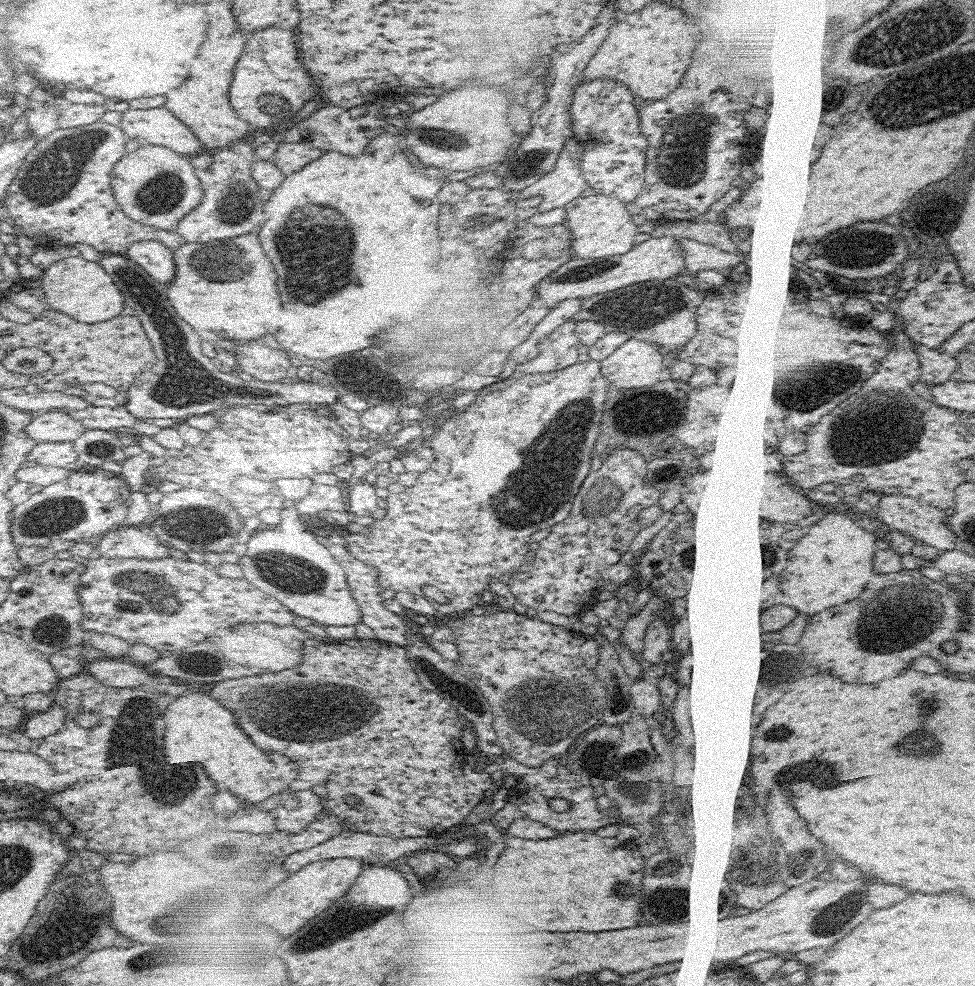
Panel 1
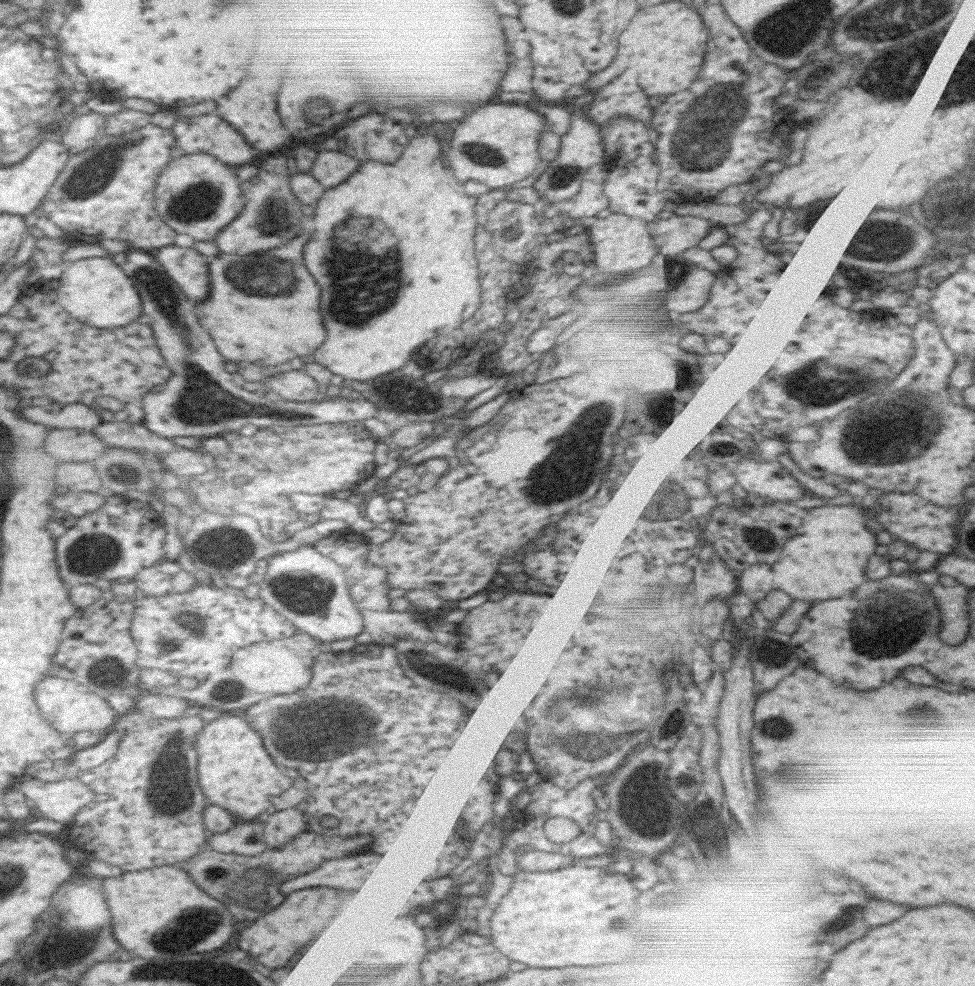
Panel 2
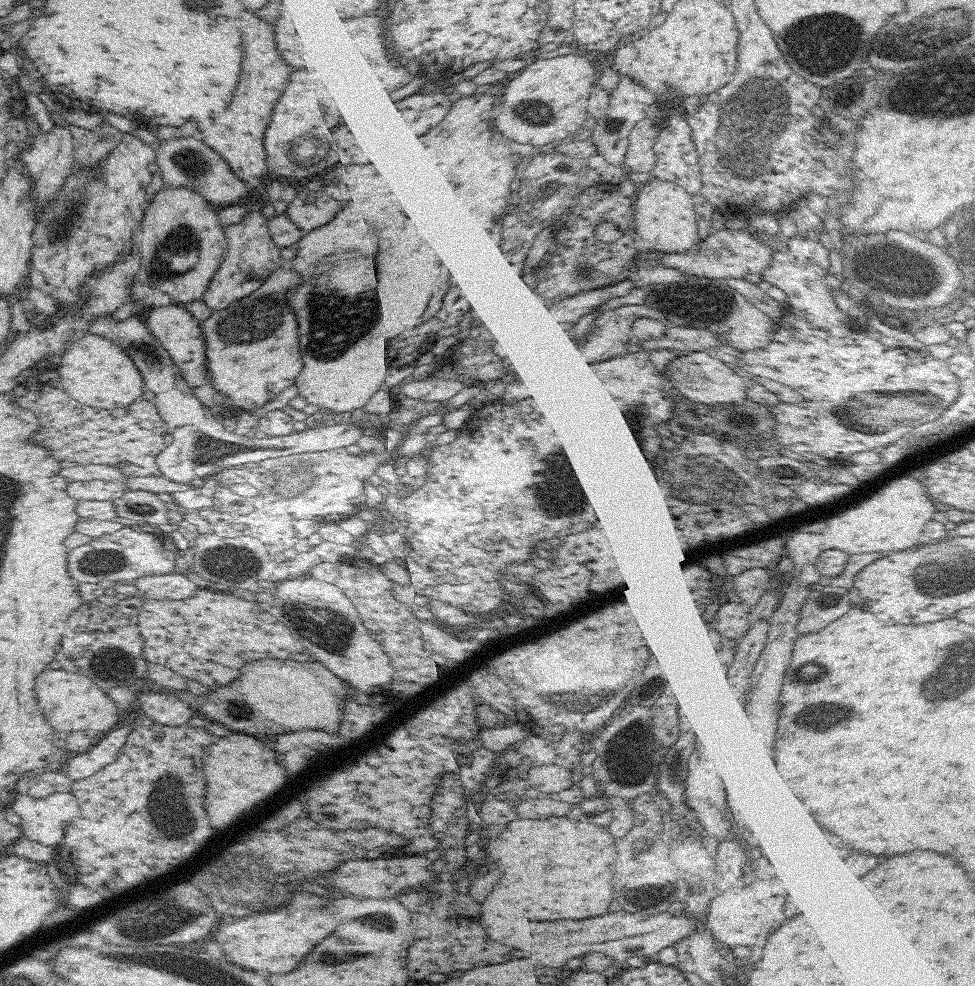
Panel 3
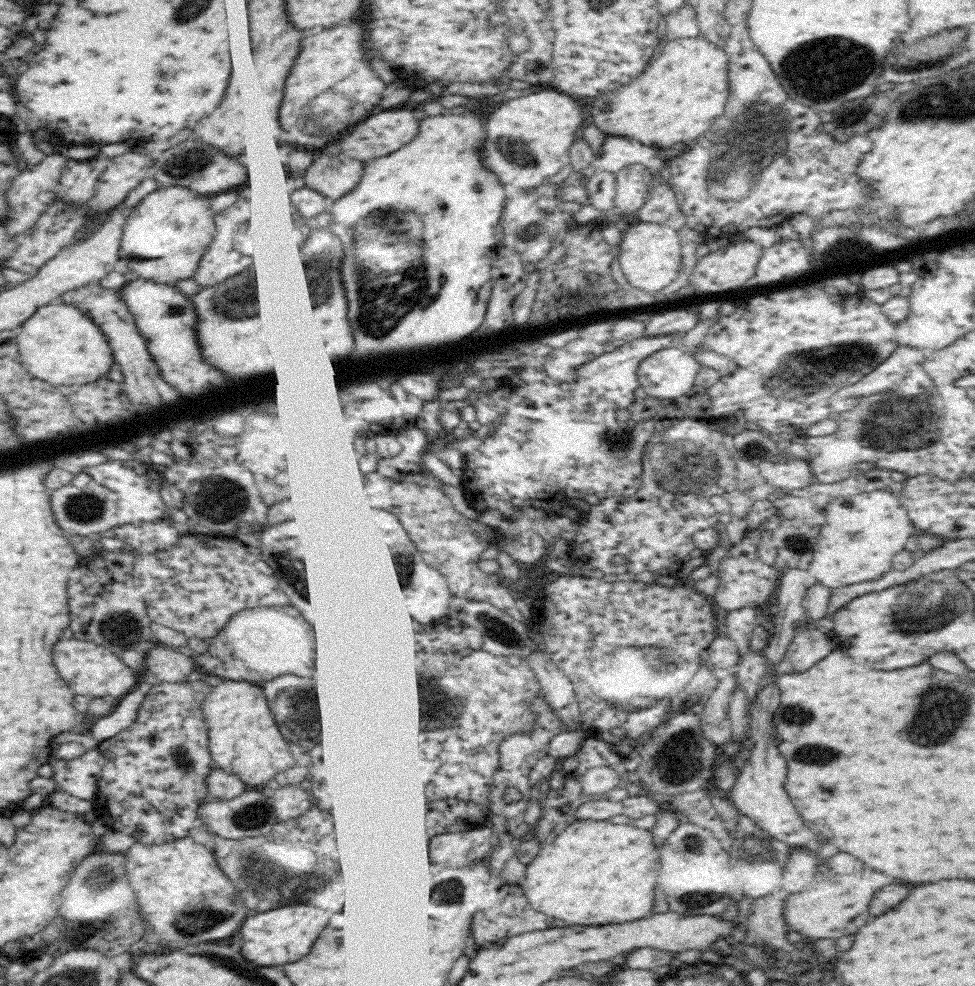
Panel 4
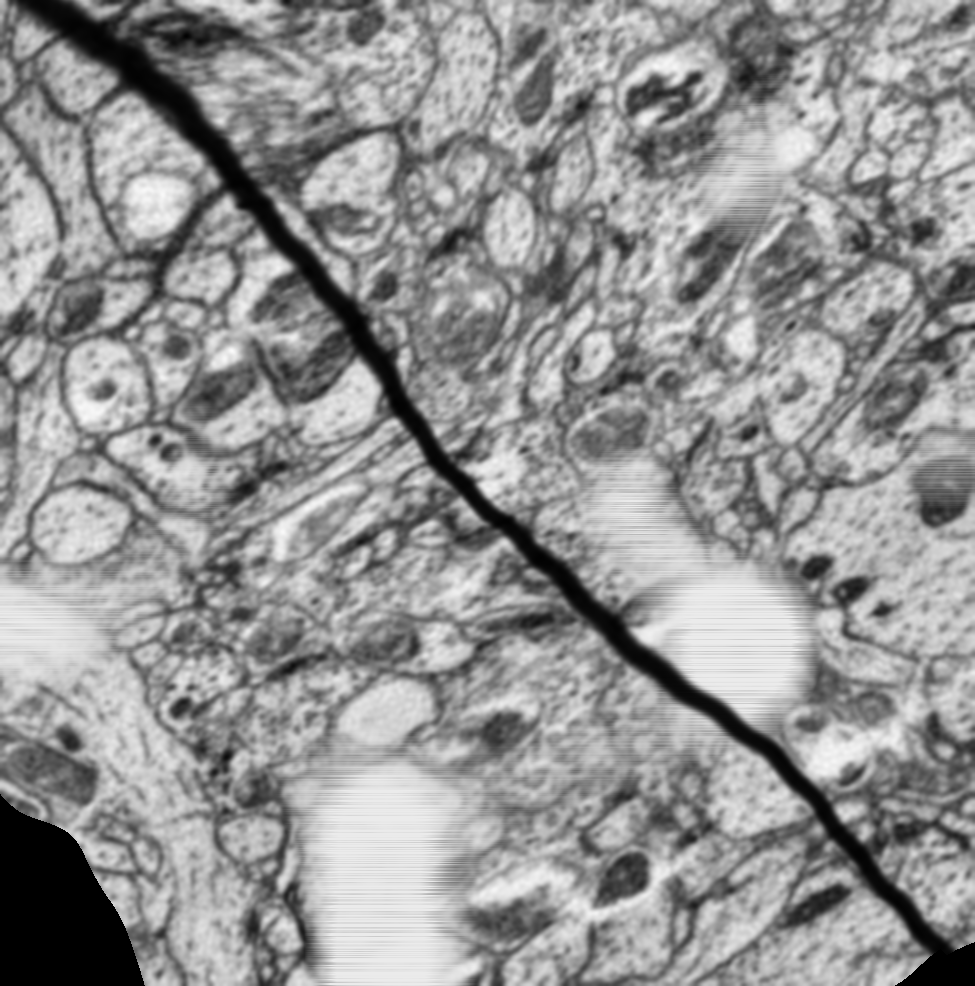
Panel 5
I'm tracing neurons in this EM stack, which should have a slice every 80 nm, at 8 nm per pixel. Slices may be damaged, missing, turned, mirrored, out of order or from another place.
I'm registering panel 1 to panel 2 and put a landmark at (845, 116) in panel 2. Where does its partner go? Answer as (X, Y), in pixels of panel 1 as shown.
(859, 137)

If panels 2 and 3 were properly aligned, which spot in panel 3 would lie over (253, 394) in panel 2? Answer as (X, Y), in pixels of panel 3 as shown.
(242, 435)

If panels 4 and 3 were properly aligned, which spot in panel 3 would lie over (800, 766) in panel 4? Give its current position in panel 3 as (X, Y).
(795, 729)

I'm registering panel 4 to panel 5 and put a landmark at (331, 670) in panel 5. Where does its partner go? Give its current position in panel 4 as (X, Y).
(252, 567)

